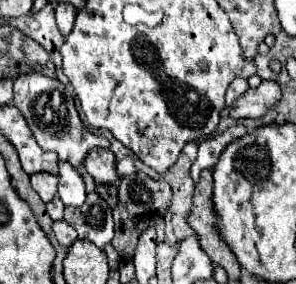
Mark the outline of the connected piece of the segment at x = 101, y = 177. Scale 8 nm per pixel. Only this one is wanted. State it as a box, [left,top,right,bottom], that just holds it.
[85,150,119,186]

